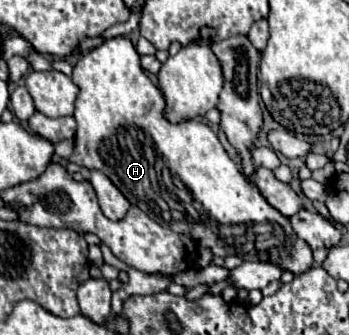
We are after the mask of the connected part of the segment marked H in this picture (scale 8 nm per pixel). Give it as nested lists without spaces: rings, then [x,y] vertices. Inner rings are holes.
[[[127,37],[107,39],[93,51],[81,55],[71,78],[79,87],[73,113],[77,121],[75,147],[71,155],[73,163],[83,169],[105,173],[131,205],[139,207],[159,225],[191,237],[199,247],[207,247],[215,257],[237,255],[243,261],[265,261],[293,275],[303,275],[315,267],[313,249],[297,237],[289,217],[271,207],[261,191],[245,179],[209,125],[201,121],[173,125],[163,117],[165,99],[143,73],[139,53]]]

